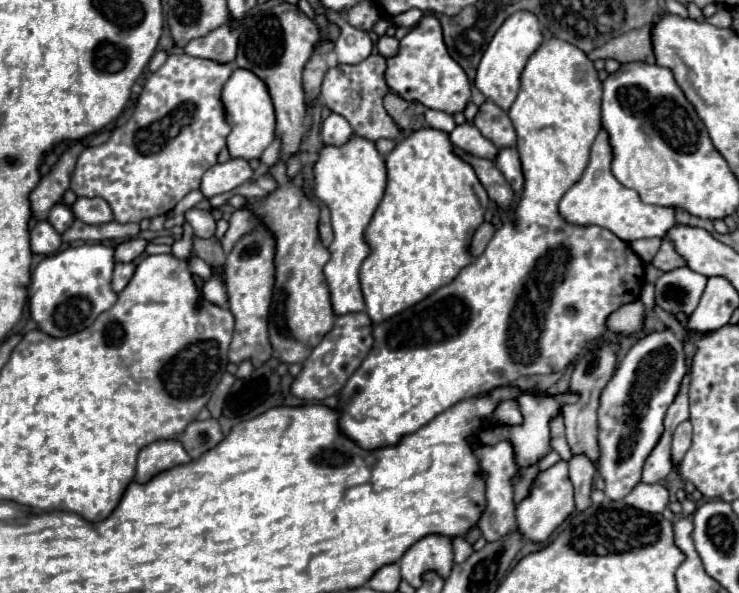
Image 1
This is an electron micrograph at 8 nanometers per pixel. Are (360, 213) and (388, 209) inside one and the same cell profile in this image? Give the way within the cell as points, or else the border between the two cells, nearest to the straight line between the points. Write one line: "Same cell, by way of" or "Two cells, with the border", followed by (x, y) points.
Two cells, with the border (370, 252), (370, 248), (367, 246), (367, 242), (365, 242), (365, 230), (369, 226), (377, 206), (379, 206), (383, 199), (386, 190), (387, 170)

